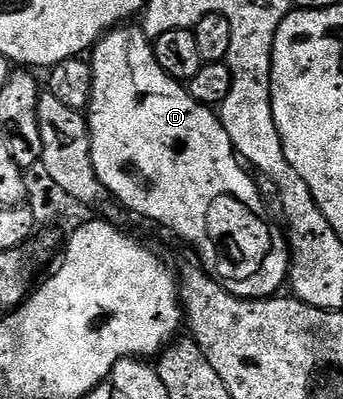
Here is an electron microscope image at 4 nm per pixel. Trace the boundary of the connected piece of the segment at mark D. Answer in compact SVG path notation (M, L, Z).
M126 24L109 30L91 50L91 66L93 71L93 86L87 113L89 122L89 138L91 139L91 159L95 163L95 173L105 187L105 192L110 198L118 197L127 208L149 221L158 221L165 229L170 229L177 237L182 237L191 248L197 252L200 268L213 277L231 295L248 297L250 299L268 299L282 292L289 276L289 243L282 226L269 217L267 207L260 198L259 188L256 187L254 174L239 160L233 149L227 131L221 125L221 118L208 105L200 105L191 99L188 88L182 82L171 79L163 67L159 67L159 59L155 59L153 41L148 37L144 28Z

